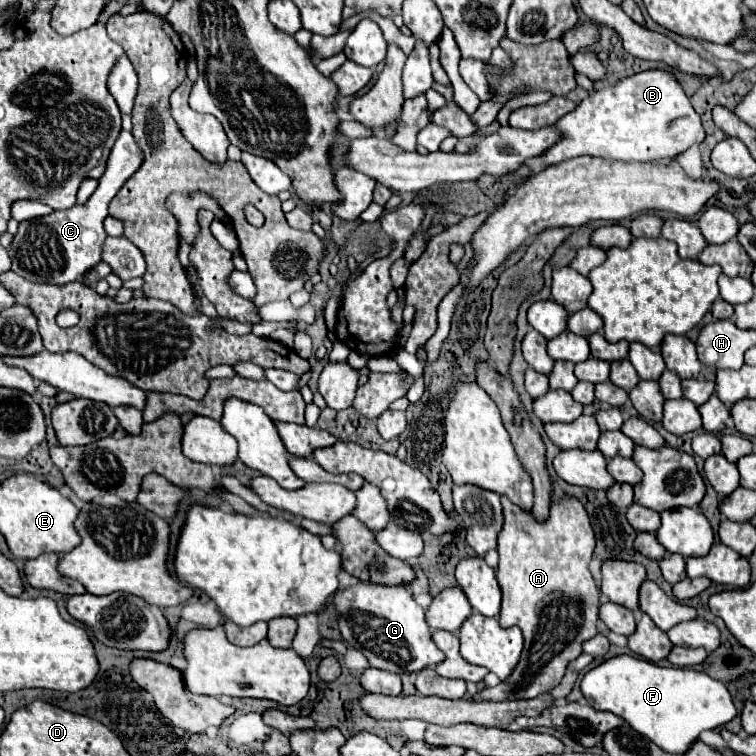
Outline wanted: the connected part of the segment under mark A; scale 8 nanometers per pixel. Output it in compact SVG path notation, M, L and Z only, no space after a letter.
M571 495L553 499L545 521L537 521L531 511L521 511L505 497L501 497L501 505L505 523L497 535L497 581L503 591L499 621L509 621L503 627L519 625L525 647L509 679L495 687L483 687L469 701L533 699L551 691L563 679L567 663L581 655L581 643L597 633L599 589L589 571L595 533L583 503Z

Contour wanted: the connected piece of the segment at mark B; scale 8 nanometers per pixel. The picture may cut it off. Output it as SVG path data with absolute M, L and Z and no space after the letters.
M667 69L641 71L633 77L621 79L617 85L603 87L591 93L551 127L561 131L561 139L549 147L549 151L539 155L539 159L549 165L581 155L643 163L655 159L675 159L695 141L703 141L705 137L701 119L691 107L689 97L677 77Z

